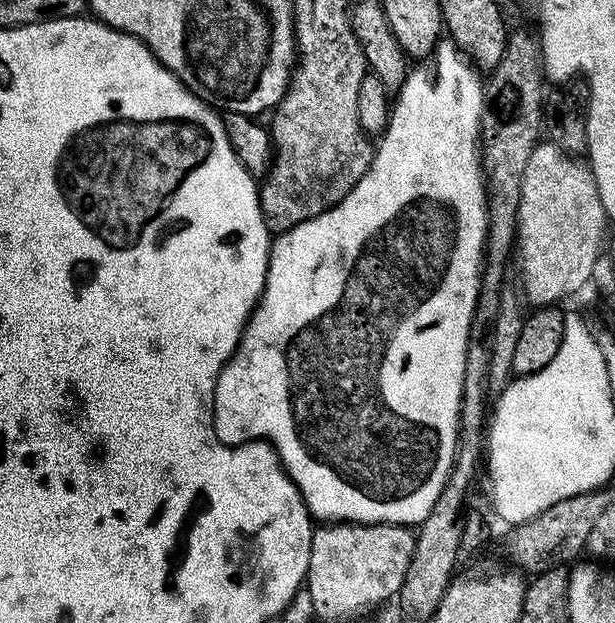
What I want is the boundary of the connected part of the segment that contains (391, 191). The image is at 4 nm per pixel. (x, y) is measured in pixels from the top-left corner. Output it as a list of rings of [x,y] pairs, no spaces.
[[[451,41],[437,43],[431,63],[432,71],[427,71],[424,65],[416,65],[404,78],[402,89],[394,96],[388,127],[375,148],[372,164],[362,181],[358,181],[358,185],[346,193],[344,200],[329,211],[323,211],[310,221],[302,221],[302,225],[272,239],[264,291],[244,326],[236,352],[224,364],[216,382],[212,424],[218,441],[227,447],[239,447],[253,441],[271,443],[316,521],[424,523],[426,517],[430,517],[430,509],[434,509],[434,501],[438,501],[456,461],[466,349],[476,303],[480,300],[480,276],[488,232],[488,192],[478,146],[485,84],[482,79],[480,81],[477,68]]]

